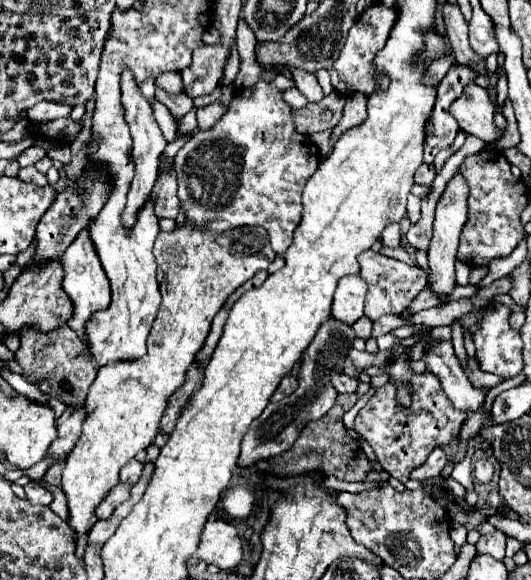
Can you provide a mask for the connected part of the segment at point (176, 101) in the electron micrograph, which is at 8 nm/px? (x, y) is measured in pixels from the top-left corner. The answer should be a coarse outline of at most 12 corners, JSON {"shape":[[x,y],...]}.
{"shape":[[156,88],[155,97],[174,118],[180,119],[194,106],[182,93],[169,96]]}

